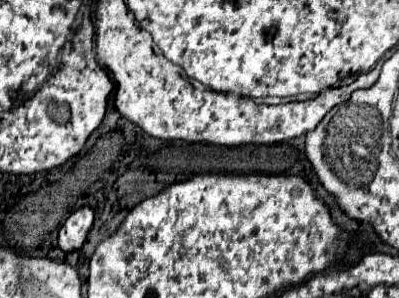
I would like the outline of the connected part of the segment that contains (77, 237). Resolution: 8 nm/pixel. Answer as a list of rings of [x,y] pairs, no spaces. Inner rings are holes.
[[[82,206],[78,208],[76,212],[72,212],[68,216],[68,220],[62,224],[60,228],[60,236],[58,236],[58,246],[64,250],[64,252],[72,252],[72,250],[78,250],[90,228],[92,228],[92,222],[94,222],[94,210],[90,206]]]

